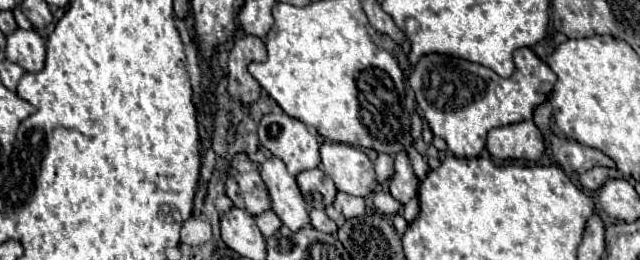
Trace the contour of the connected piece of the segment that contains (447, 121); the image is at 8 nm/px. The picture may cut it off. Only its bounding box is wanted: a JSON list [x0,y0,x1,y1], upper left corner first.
[408,47,556,159]

